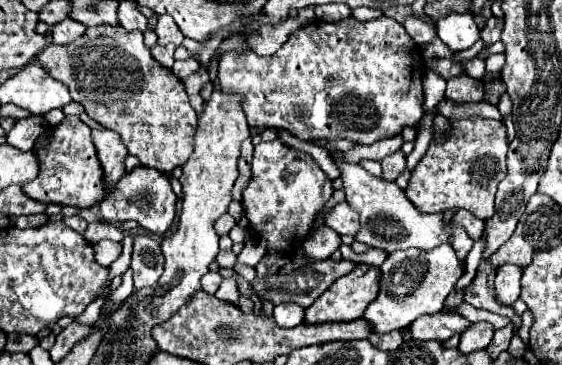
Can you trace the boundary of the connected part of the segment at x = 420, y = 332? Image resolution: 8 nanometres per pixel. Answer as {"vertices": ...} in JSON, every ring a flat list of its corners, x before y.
{"vertices":[[439,312,439,314,433,314,433,316,417,318,409,326,409,334,417,340,445,342,453,334,463,334,469,326,471,326,471,322,461,314,441,314]]}

